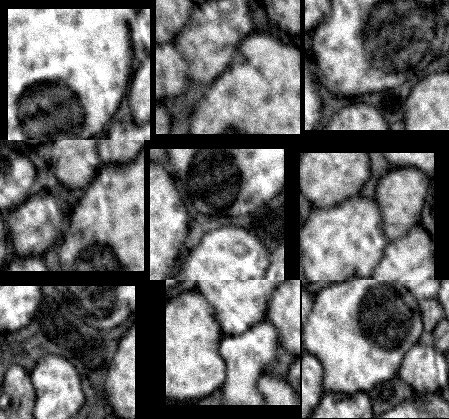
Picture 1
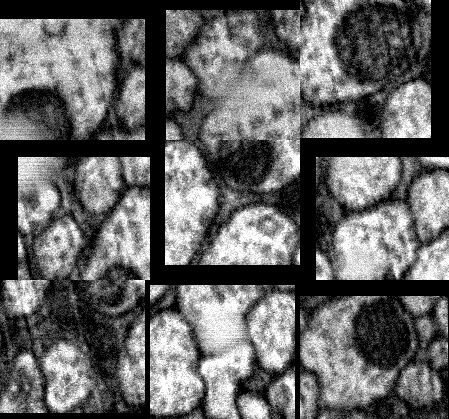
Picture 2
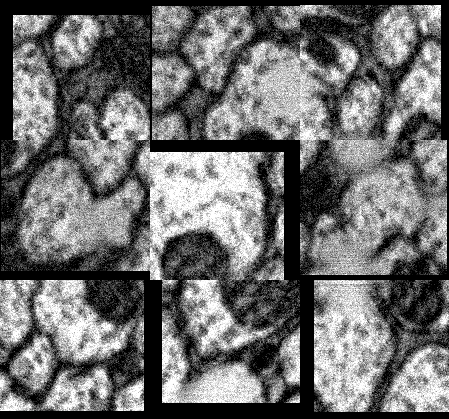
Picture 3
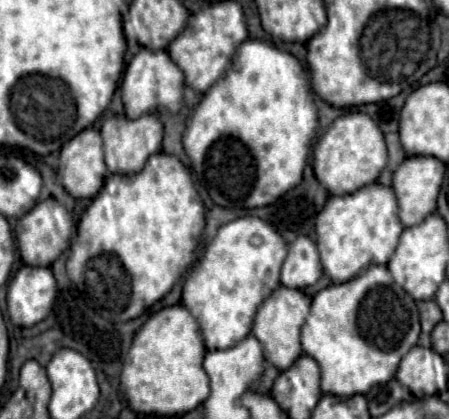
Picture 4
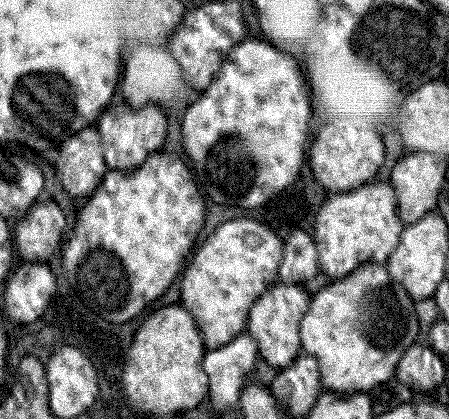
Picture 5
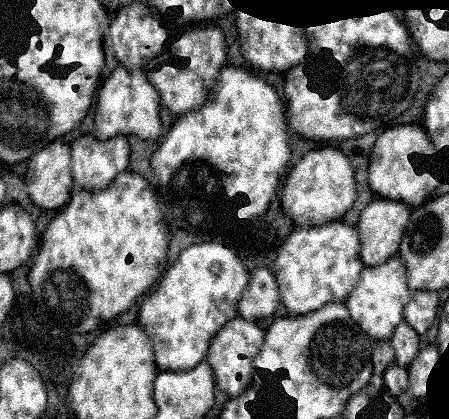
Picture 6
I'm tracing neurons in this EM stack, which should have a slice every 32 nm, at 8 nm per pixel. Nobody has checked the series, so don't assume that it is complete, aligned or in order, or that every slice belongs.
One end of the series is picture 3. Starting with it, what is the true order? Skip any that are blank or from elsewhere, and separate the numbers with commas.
3, 5, 2, 1, 4, 6

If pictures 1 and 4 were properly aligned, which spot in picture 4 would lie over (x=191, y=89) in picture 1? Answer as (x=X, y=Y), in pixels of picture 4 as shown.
(x=185, y=95)

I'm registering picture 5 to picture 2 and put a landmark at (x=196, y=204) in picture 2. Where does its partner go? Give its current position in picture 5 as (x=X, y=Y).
(x=182, y=219)

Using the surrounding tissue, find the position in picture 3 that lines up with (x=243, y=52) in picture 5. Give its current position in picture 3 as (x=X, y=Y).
(x=257, y=51)

